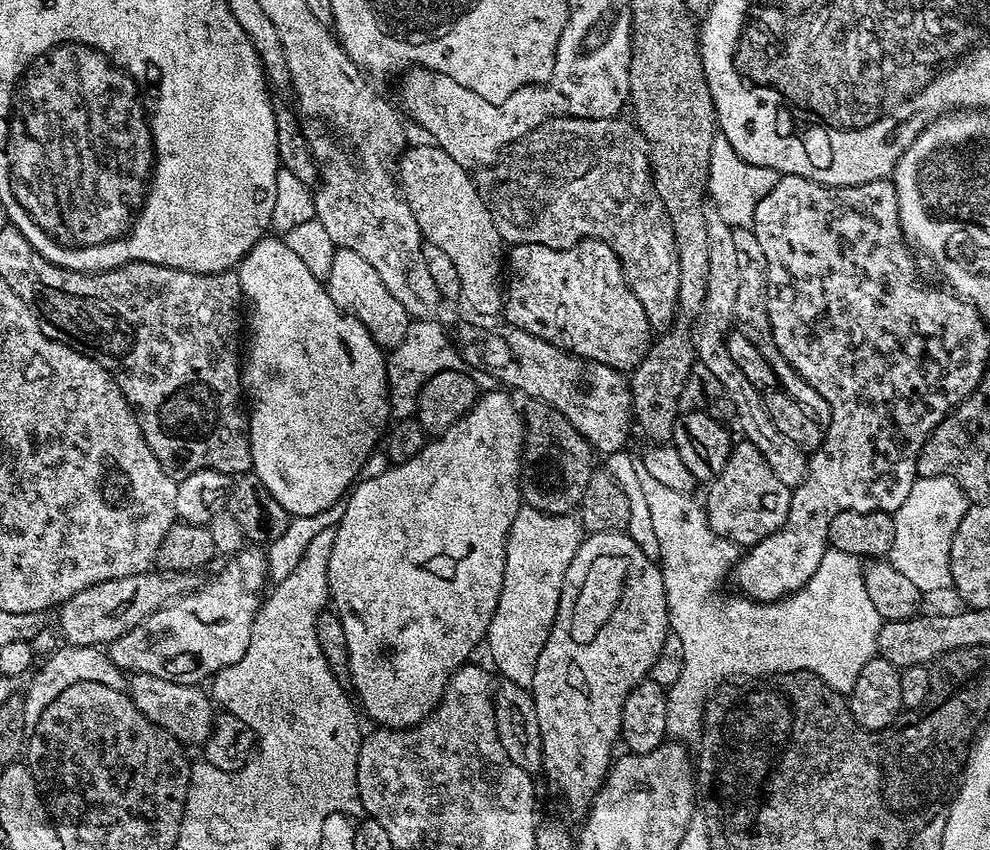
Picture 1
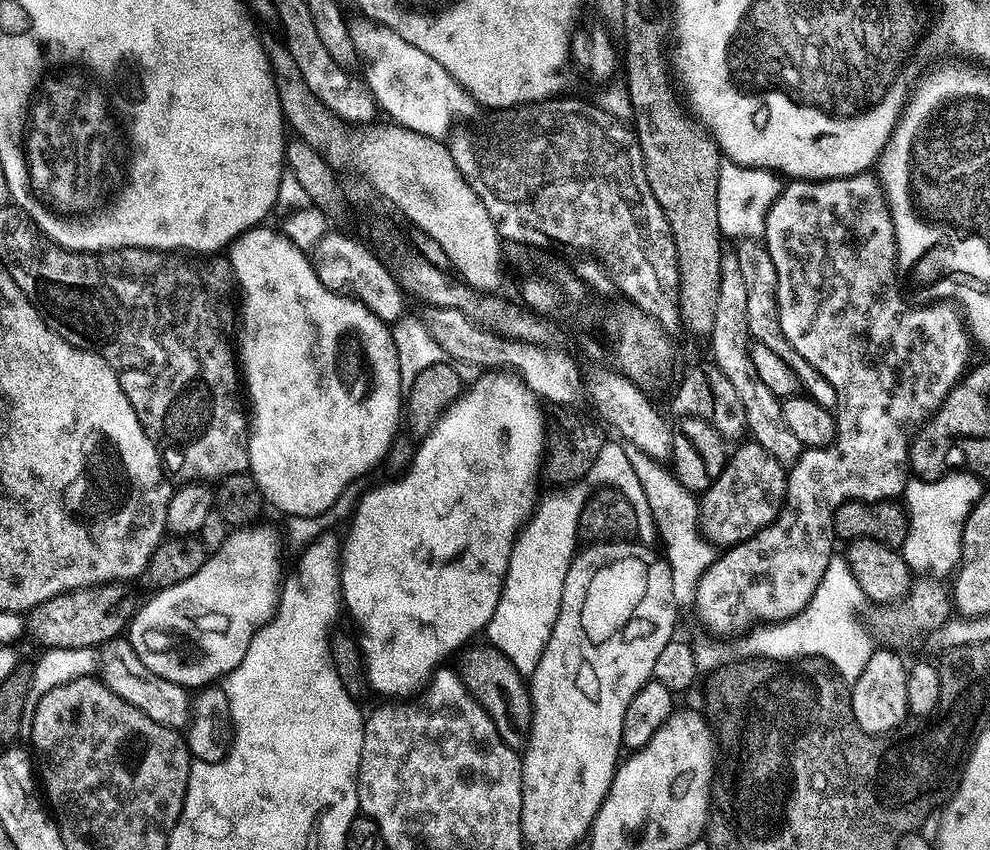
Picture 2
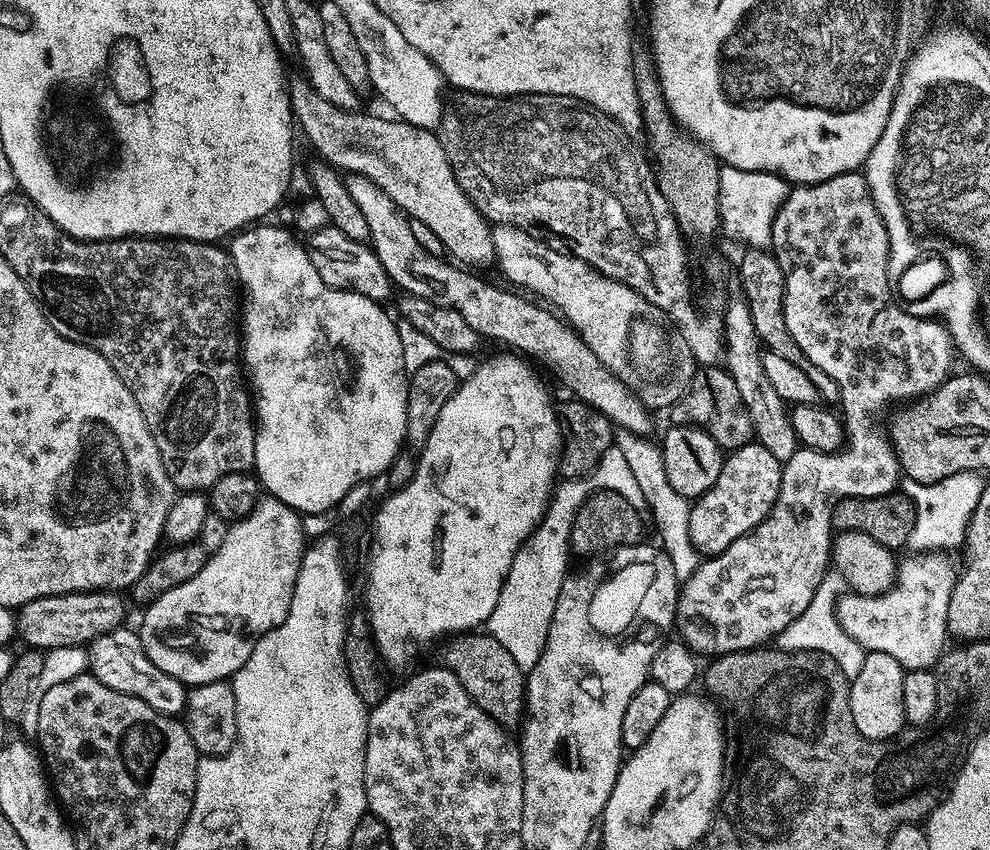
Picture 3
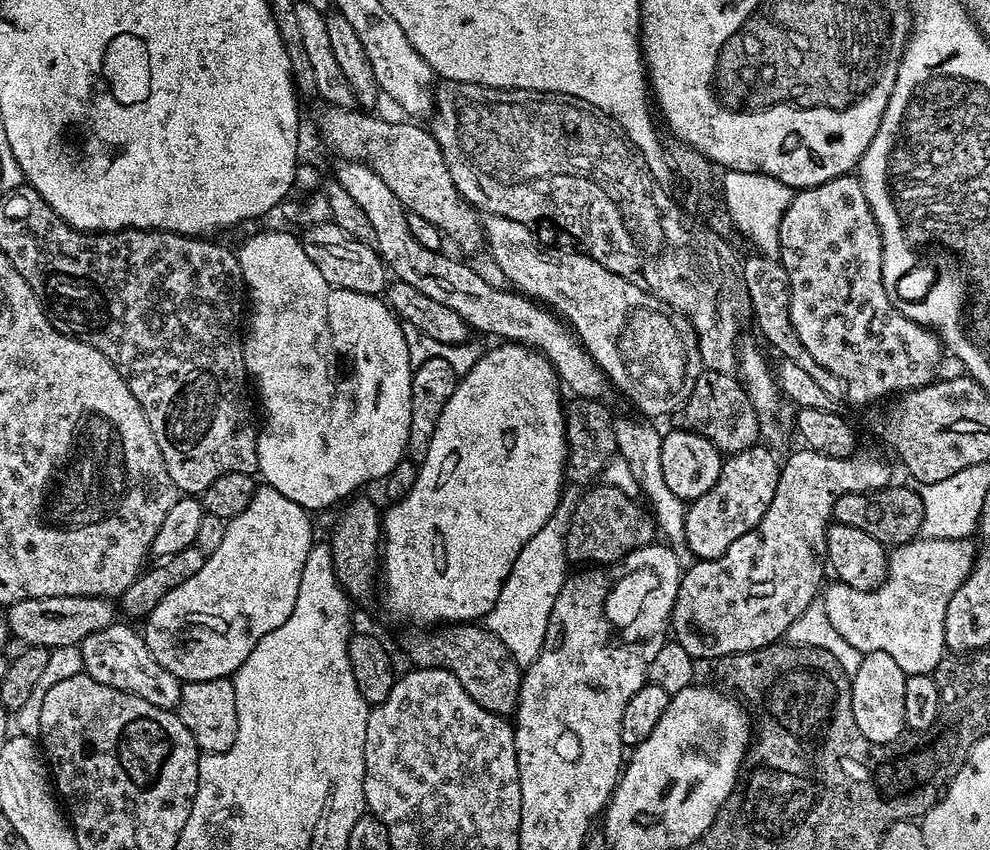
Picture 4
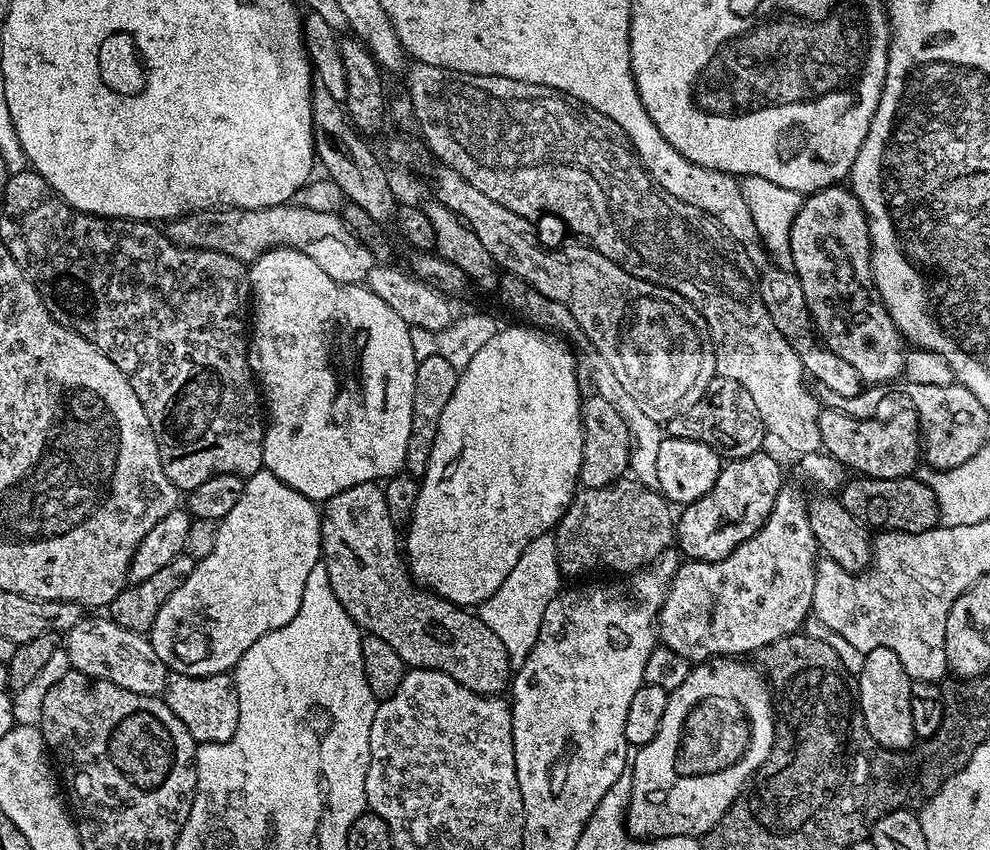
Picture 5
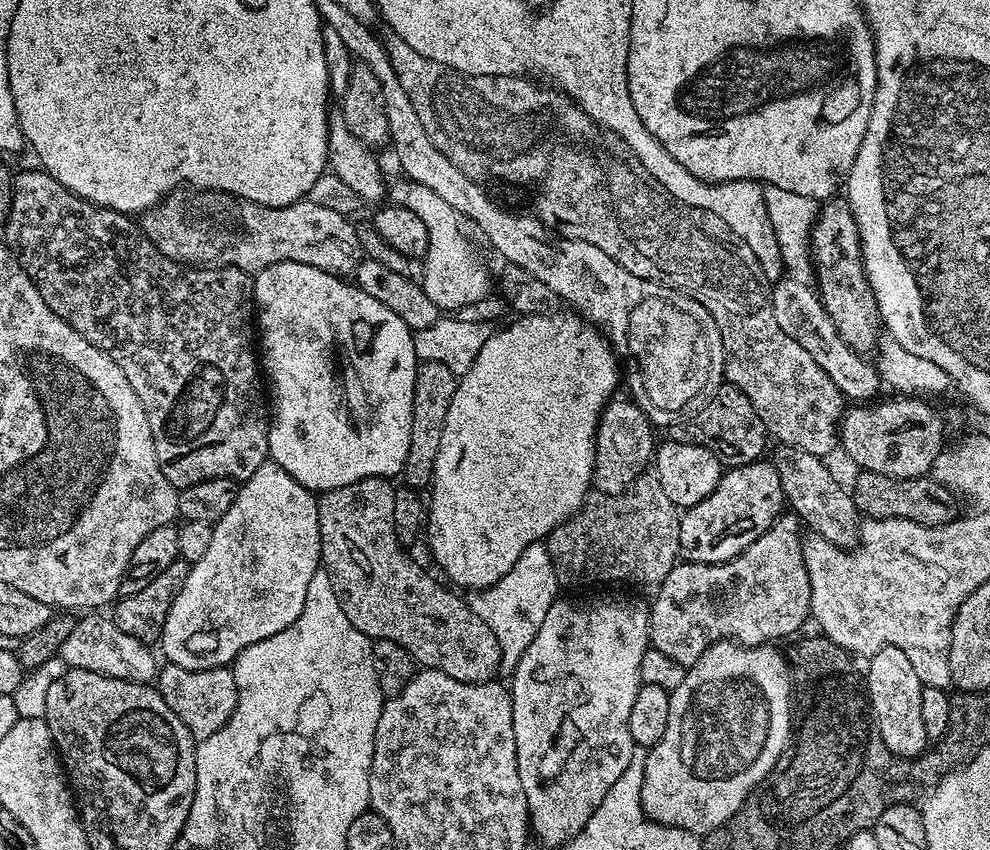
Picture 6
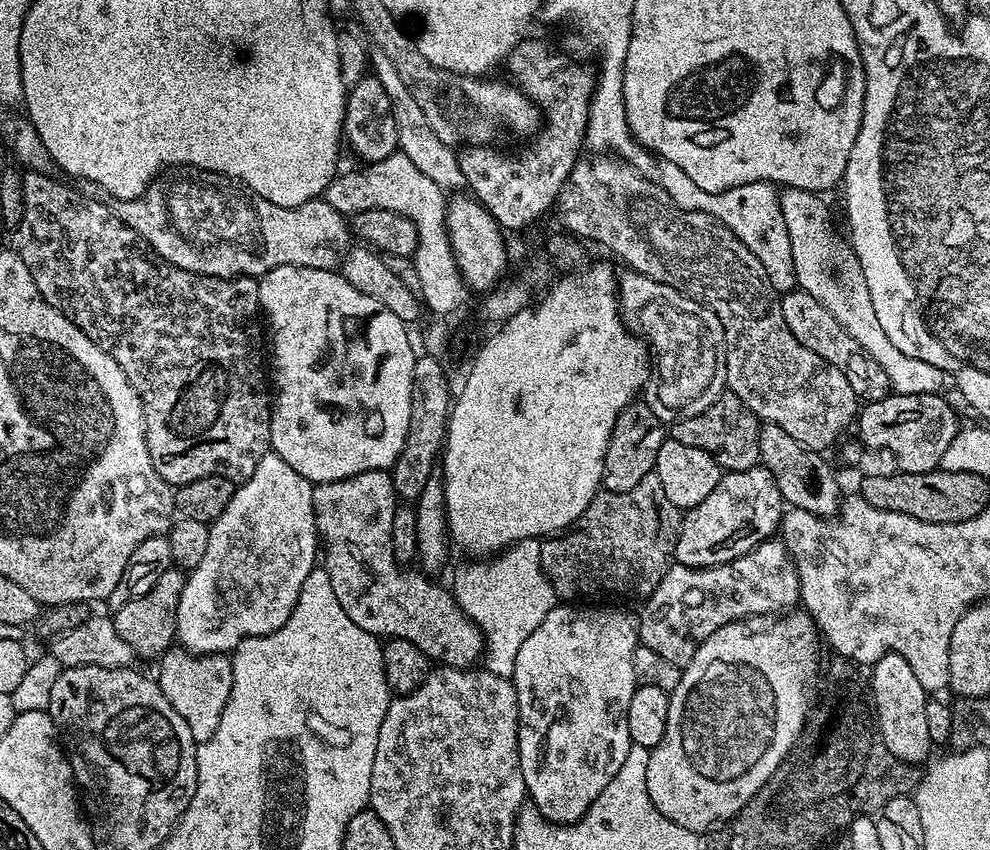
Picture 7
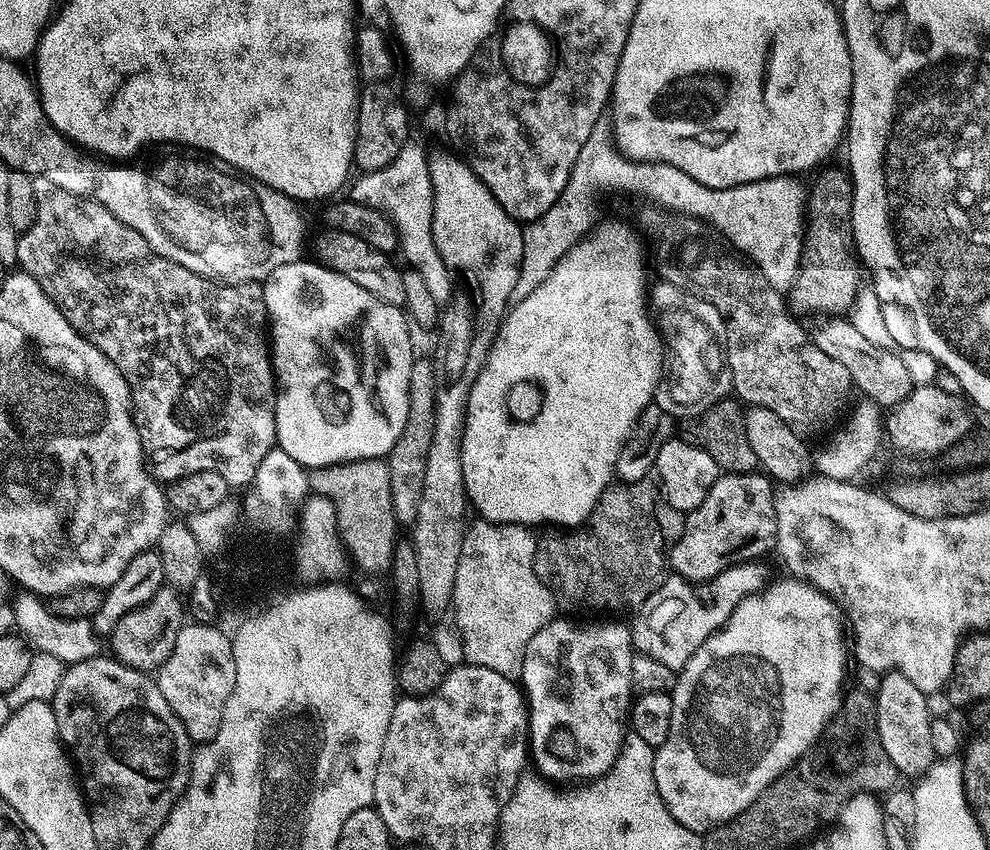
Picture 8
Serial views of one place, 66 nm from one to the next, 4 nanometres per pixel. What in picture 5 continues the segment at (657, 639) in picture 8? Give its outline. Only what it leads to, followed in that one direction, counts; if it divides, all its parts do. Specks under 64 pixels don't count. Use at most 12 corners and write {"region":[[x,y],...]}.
{"region":[[809,501],[688,560],[658,640],[690,662],[759,653],[812,612]]}

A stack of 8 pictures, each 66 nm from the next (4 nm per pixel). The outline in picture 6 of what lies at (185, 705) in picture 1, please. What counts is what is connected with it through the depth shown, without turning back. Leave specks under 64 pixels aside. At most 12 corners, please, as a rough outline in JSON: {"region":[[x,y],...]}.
{"region":[[92,612],[59,650],[68,668],[153,683],[153,649]]}

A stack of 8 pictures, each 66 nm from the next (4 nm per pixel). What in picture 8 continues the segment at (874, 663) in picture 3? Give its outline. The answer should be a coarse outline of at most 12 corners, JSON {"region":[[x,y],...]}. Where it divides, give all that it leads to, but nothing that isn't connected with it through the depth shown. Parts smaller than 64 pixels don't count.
{"region":[[906,674],[874,688],[878,738],[901,777],[938,759],[929,697]]}

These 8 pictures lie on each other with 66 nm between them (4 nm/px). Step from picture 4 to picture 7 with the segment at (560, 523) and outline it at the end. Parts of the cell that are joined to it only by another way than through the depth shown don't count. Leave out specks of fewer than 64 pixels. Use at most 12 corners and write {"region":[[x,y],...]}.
{"region":[[540,540],[472,562],[450,591],[509,678],[558,599]]}

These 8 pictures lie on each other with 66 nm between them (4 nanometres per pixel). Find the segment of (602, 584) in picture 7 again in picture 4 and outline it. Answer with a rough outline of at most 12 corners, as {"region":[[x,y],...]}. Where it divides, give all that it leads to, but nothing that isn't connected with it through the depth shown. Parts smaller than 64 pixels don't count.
{"region":[[612,484],[579,497],[569,561],[612,566],[658,536],[653,513]]}

